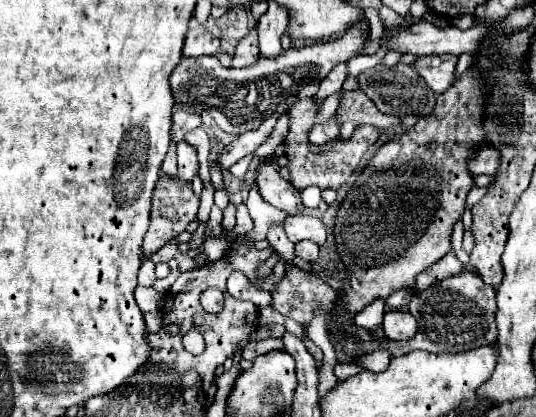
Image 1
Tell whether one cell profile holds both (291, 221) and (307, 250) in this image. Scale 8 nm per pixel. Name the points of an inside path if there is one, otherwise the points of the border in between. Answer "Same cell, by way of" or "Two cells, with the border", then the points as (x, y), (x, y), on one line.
Two cells, with the border (295, 243), (301, 242), (302, 240), (311, 240), (312, 242), (315, 242), (319, 245)

